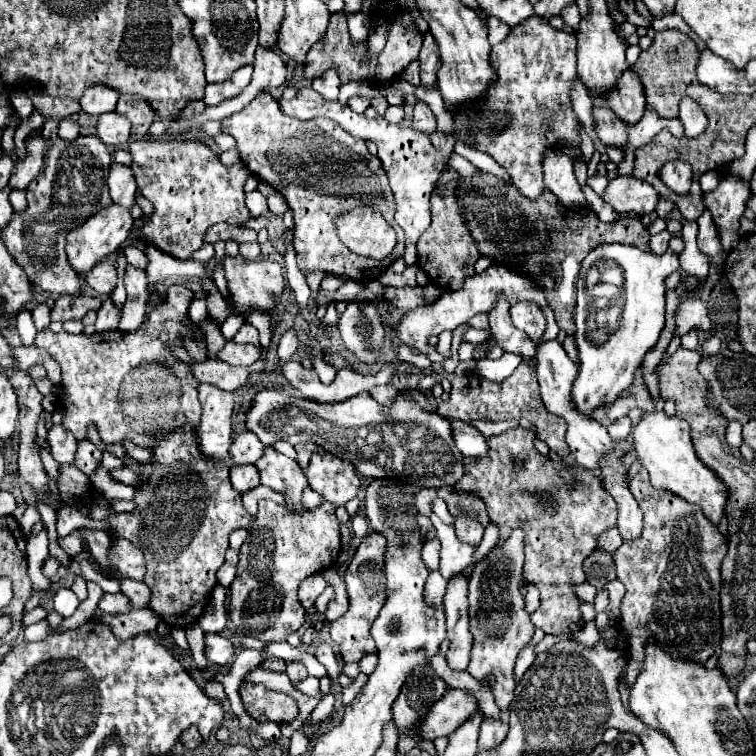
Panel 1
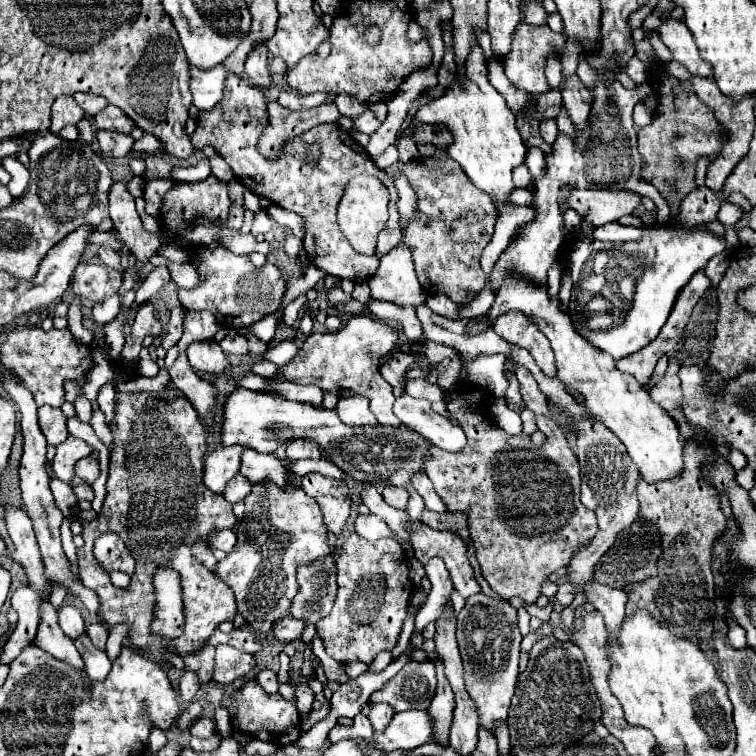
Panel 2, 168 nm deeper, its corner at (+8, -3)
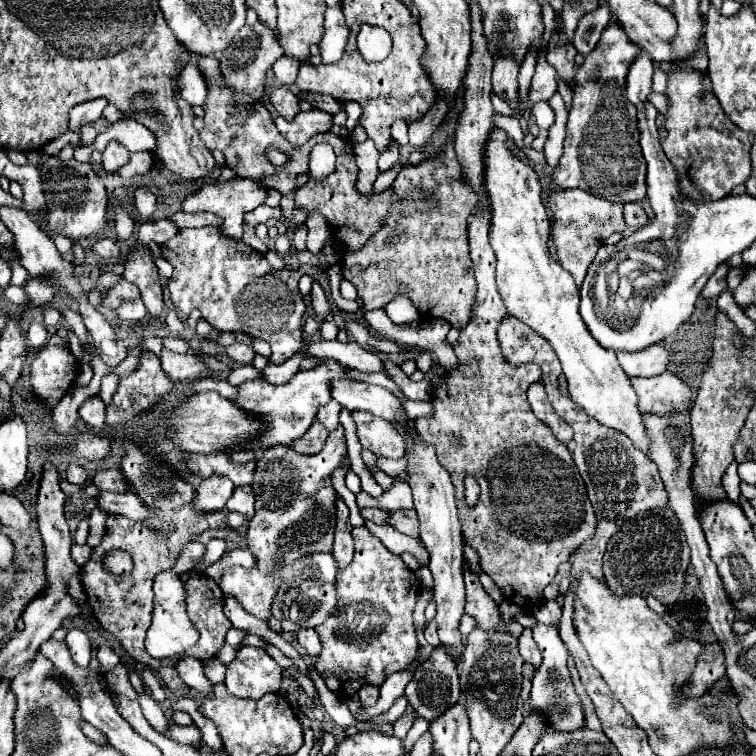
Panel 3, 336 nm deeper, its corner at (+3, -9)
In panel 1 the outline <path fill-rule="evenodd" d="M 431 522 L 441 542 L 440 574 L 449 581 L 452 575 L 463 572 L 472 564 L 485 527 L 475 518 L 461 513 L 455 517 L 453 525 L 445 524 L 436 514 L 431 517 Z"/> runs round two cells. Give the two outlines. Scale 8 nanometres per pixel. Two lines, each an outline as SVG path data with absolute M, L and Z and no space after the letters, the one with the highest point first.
M461 513L455 517L453 527L458 540L474 545L478 545L480 540L482 540L485 530L485 527L478 520Z
M436 514L431 517L431 522L436 528L436 535L441 542L440 574L449 581L452 575L463 572L467 566L472 564L478 545L458 540L453 525L445 524Z

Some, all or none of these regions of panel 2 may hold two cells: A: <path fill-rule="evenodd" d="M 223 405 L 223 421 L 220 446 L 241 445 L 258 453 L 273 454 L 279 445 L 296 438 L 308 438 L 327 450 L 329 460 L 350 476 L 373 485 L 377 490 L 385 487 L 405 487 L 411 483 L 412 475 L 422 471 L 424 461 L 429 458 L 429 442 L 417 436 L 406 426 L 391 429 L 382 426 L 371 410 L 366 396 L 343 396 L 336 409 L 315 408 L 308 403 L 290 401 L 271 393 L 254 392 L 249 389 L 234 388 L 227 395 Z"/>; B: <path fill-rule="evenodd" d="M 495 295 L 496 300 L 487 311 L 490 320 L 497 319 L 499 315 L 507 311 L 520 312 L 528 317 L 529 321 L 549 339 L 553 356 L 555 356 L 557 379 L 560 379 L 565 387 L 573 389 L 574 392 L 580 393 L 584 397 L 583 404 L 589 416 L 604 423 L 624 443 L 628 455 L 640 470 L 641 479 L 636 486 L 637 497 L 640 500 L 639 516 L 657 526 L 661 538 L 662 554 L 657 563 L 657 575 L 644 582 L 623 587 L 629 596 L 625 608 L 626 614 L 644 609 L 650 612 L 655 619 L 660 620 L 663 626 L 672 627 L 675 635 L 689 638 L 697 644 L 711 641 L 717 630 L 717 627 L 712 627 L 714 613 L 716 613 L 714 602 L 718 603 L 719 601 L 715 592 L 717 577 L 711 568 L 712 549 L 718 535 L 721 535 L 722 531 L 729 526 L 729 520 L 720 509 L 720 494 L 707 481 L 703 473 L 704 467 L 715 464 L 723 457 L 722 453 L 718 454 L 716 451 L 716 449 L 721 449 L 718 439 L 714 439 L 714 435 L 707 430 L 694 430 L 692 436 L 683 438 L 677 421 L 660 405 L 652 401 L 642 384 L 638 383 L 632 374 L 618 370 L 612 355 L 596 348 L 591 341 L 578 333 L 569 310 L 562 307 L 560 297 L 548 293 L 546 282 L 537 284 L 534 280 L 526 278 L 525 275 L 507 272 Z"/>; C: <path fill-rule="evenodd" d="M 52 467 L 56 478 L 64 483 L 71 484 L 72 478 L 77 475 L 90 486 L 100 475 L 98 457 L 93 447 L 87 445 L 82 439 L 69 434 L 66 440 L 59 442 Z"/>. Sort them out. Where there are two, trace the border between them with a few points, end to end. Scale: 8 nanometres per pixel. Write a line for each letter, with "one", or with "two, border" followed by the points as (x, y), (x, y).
A: two, border (335, 409), (339, 418), (351, 427), (378, 425)
B: two, border (685, 438), (682, 441), (682, 470), (677, 476), (656, 482), (648, 482), (641, 478)
C: two, border (93, 453), (84, 456), (74, 465), (75, 474)

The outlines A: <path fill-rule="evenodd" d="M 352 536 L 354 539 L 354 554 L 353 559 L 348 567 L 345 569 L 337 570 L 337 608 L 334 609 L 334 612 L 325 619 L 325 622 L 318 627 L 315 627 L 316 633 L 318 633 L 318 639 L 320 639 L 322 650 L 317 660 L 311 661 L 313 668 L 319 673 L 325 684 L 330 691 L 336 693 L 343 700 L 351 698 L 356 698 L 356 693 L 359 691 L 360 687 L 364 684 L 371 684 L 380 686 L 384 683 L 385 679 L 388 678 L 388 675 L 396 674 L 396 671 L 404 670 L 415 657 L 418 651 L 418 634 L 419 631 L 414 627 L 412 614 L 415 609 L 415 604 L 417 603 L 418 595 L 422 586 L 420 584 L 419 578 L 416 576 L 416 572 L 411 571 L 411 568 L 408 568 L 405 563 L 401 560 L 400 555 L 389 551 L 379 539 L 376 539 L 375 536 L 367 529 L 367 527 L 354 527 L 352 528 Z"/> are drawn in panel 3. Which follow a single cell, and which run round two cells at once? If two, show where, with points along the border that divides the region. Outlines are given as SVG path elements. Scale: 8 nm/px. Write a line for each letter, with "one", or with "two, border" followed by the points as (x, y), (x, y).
A: one

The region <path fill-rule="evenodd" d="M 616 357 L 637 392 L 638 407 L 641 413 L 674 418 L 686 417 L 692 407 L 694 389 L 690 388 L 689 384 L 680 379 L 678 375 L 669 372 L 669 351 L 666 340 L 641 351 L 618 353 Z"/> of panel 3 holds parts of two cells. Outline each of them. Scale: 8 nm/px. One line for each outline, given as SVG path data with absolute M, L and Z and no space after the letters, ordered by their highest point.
M666 340L648 349L616 354L617 362L628 377L656 377L668 370L669 351Z
M669 370L656 377L630 380L638 395L639 411L643 414L679 418L686 417L692 407L694 389Z

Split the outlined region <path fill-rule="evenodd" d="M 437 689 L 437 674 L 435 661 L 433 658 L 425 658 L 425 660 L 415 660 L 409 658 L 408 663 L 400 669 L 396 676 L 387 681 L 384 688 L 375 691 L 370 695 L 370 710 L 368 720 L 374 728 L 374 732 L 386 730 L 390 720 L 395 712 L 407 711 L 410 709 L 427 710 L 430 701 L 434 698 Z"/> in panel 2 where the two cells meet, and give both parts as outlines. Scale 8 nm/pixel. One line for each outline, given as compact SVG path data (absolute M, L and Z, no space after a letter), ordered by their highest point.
M433 658L415 660L400 669L384 688L370 695L370 702L386 703L394 712L410 709L427 710L437 689L437 674Z
M371 702L369 706L370 710L367 717L374 728L374 732L386 730L386 727L388 727L390 720L394 716L394 709L390 705L381 702Z

